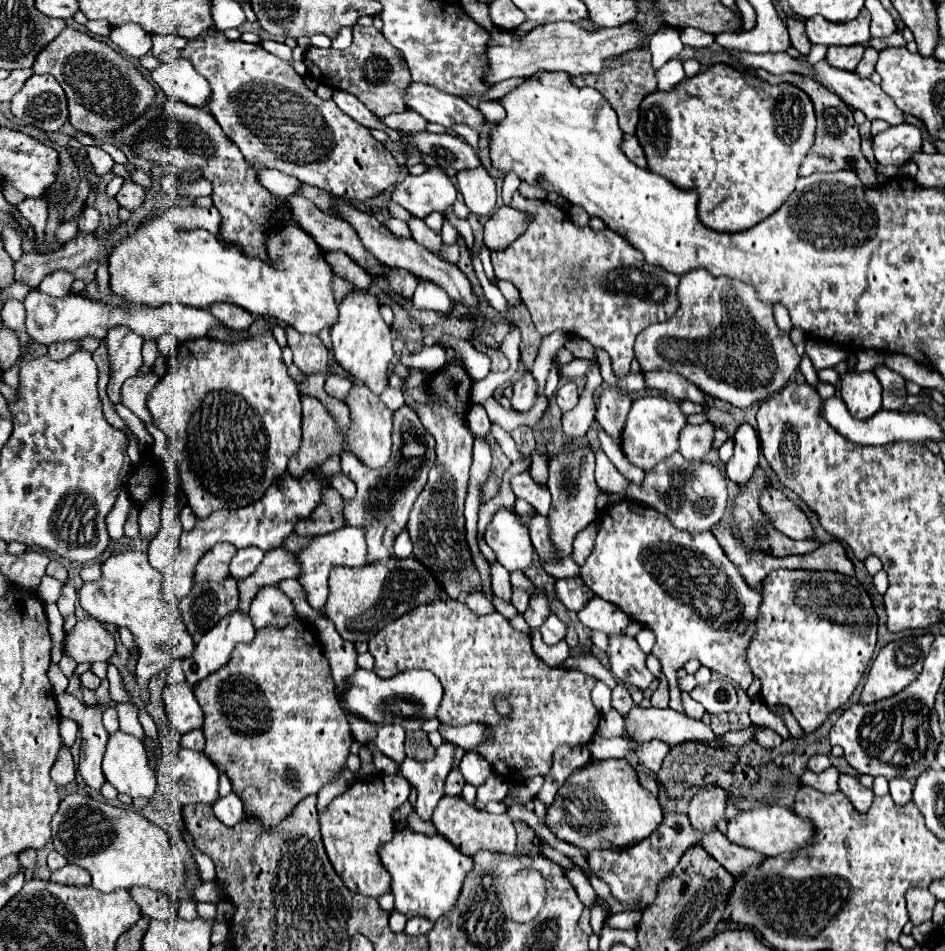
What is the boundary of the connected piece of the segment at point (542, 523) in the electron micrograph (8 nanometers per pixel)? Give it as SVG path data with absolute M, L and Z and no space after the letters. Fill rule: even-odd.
M515 509L513 513L517 515L517 519L521 519L521 523L525 523L529 527L529 535L531 535L531 543L535 547L535 551L539 553L539 557L545 559L557 559L553 553L553 545L549 539L549 525L547 525L547 517L541 515L533 515L533 513L525 513L519 515Z

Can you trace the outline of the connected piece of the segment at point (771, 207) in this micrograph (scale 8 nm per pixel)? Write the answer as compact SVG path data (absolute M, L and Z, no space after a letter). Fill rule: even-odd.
M713 65L685 79L671 93L655 91L641 103L635 137L645 151L647 169L679 189L697 191L699 221L721 233L745 231L771 213L793 193L799 165L815 139L815 111L811 99L791 83L761 83L753 73L727 65Z

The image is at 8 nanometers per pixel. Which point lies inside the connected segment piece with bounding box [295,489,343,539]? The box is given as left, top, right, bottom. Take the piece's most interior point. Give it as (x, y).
(328, 517)

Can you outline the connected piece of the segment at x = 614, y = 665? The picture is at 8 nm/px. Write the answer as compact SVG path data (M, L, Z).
M611 635L607 647L607 659L611 673L617 681L623 681L627 687L637 687L645 691L655 679L645 667L645 653L639 649L637 641L627 635Z

